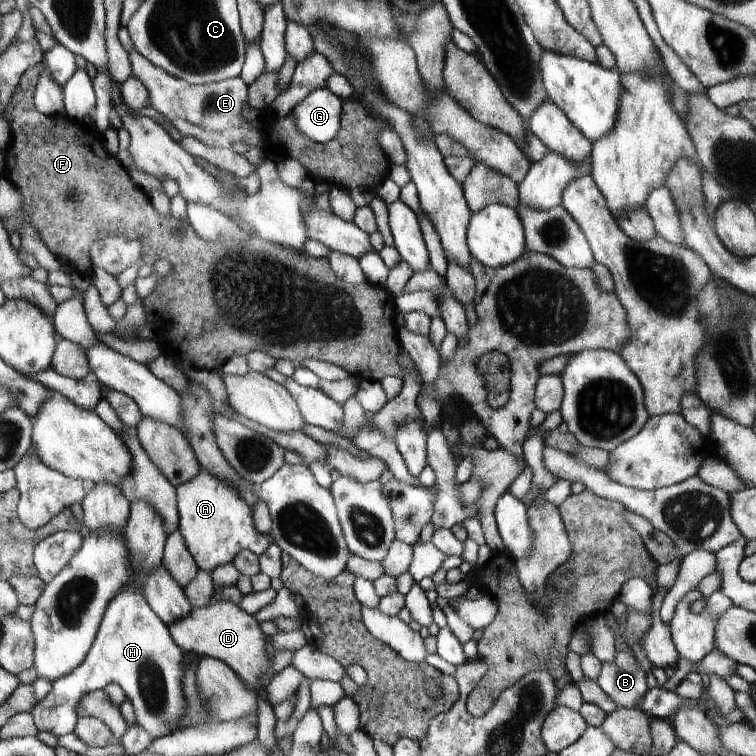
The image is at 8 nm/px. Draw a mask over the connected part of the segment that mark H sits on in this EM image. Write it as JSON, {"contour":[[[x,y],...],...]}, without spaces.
{"contour":[[[136,582],[130,583],[108,607],[99,637],[84,664],[56,681],[52,692],[36,705],[33,710],[36,724],[40,731],[52,732],[60,737],[75,732],[81,719],[78,707],[82,698],[92,691],[105,689],[112,682],[116,682],[120,688],[123,688],[126,698],[132,703],[138,724],[153,737],[162,737],[178,730],[177,726],[182,725],[183,718],[186,717],[188,702],[184,694],[184,678],[190,668],[191,658],[188,658],[186,652],[174,643],[168,627],[143,597],[139,585]]]}

